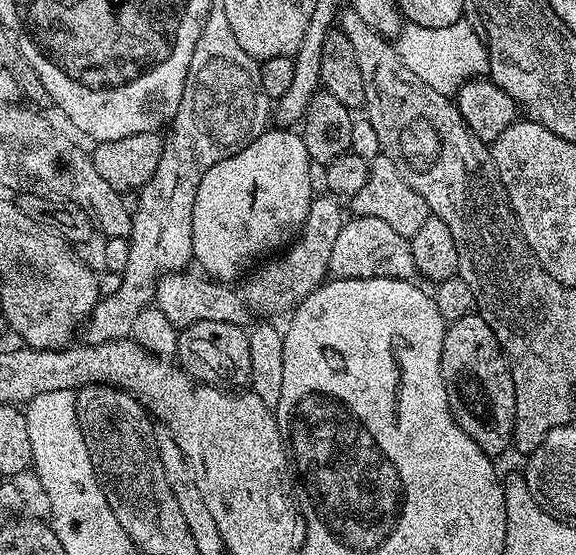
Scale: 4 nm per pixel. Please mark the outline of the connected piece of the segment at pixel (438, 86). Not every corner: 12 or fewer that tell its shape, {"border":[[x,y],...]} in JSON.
{"border":[[406,24],[397,54],[427,87],[456,94],[489,72],[482,34]]}

